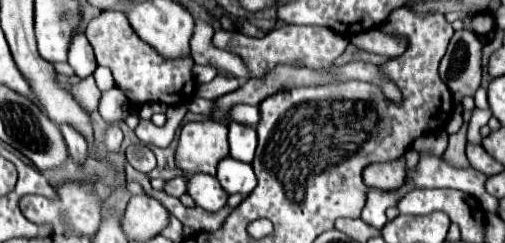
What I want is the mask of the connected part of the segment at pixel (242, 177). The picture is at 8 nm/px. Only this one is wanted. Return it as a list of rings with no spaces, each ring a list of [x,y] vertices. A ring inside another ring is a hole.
[[[225,157],[223,161],[219,161],[217,179],[229,195],[239,193],[239,195],[247,197],[257,185],[257,177],[253,173],[253,167],[249,163],[241,163],[231,157]]]

